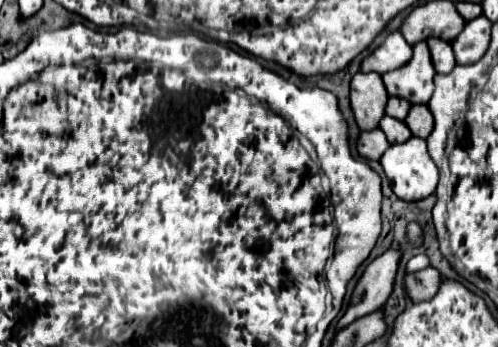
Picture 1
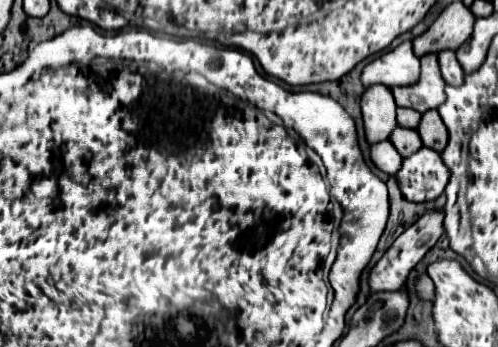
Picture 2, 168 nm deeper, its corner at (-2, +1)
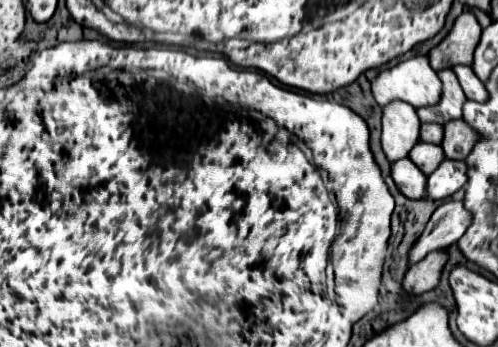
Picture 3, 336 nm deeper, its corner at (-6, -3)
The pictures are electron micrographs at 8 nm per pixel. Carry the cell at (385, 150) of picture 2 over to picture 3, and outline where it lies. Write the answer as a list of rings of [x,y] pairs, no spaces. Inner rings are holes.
[[[409,158],[391,162],[391,178],[395,180],[399,192],[407,198],[425,198],[425,174],[415,164],[411,164]]]

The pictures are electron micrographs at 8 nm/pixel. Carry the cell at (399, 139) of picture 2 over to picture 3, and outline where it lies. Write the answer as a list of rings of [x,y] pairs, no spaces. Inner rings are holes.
[[[419,142],[415,144],[415,148],[411,148],[409,152],[409,160],[423,172],[423,174],[431,174],[439,162],[443,160],[443,150],[437,144],[427,144],[427,142]]]

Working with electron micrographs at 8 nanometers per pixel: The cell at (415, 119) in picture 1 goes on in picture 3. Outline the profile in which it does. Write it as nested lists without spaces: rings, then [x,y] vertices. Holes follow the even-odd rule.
[[[449,120],[443,124],[443,142],[441,148],[451,160],[465,160],[471,152],[477,136],[463,120]]]

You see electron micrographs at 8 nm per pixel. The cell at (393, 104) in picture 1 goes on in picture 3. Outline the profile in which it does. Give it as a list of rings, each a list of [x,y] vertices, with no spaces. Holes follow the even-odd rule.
[[[421,124],[421,140],[431,142],[431,144],[441,144],[443,138],[443,128],[439,124]]]

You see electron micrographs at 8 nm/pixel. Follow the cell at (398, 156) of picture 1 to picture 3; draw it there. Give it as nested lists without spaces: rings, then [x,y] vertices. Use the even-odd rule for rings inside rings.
[[[443,160],[435,172],[427,176],[425,188],[427,188],[427,198],[429,200],[445,200],[451,194],[455,194],[459,188],[465,186],[467,174],[465,174],[465,162],[459,160]]]

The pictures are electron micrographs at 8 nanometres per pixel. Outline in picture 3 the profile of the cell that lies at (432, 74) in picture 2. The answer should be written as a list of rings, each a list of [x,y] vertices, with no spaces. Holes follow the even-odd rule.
[[[445,68],[443,72],[437,72],[441,84],[443,84],[443,96],[439,98],[439,104],[427,106],[427,108],[417,108],[417,116],[421,122],[435,122],[435,124],[445,124],[447,120],[461,118],[461,106],[465,102],[465,94],[453,76],[453,70]]]

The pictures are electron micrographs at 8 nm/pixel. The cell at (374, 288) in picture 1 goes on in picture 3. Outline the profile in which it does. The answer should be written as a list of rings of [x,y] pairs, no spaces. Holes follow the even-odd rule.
[[[443,202],[427,222],[419,240],[411,246],[407,254],[407,264],[413,266],[423,260],[429,252],[445,250],[453,242],[457,242],[467,226],[471,224],[471,214],[463,208],[463,202]]]

